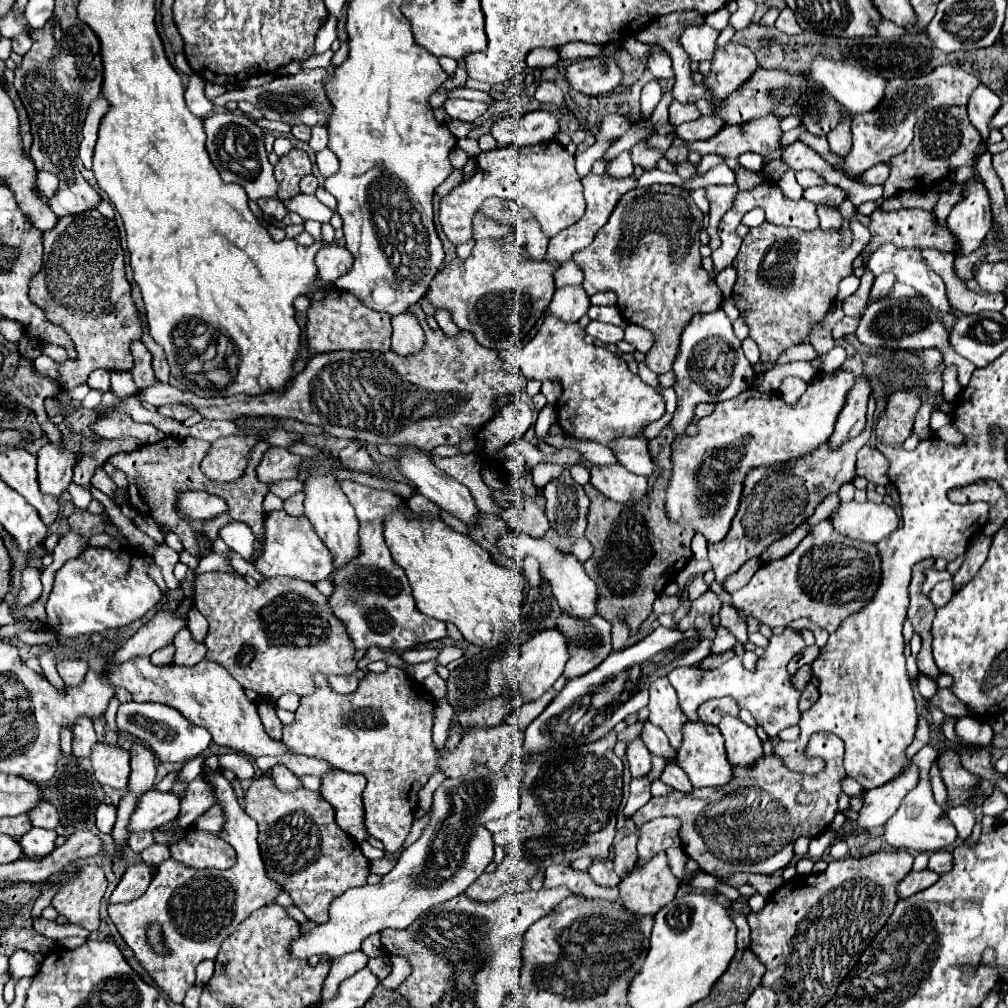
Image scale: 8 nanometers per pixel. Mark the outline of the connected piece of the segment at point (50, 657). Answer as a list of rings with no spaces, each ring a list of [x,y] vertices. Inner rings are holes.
[[[52,650],[40,652],[40,654],[38,654],[38,660],[40,660],[40,666],[42,666],[44,676],[46,676],[48,680],[52,680],[52,682],[54,682],[54,686],[56,686],[58,690],[65,690],[65,683],[62,682],[62,678],[60,678],[60,676],[58,676],[58,672],[56,672],[56,664],[58,664],[56,654],[54,654]]]

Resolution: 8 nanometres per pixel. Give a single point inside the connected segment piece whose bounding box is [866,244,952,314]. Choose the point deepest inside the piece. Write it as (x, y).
(909, 268)

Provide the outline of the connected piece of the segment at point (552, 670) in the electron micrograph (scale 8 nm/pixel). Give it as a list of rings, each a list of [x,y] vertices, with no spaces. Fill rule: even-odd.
[[[550,628],[550,630],[536,634],[532,640],[528,640],[522,646],[516,672],[508,682],[510,684],[508,692],[518,692],[518,696],[522,696],[528,702],[538,700],[562,676],[564,662],[568,662],[568,646],[564,646],[564,638],[560,638],[560,632],[556,628]]]

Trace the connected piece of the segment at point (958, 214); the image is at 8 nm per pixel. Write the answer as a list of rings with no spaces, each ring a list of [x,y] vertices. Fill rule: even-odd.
[[[968,182],[972,186],[968,194],[964,194],[964,202],[958,202],[948,216],[948,230],[956,238],[954,256],[968,256],[982,248],[986,234],[992,228],[990,214],[990,198],[986,188],[980,182]]]

